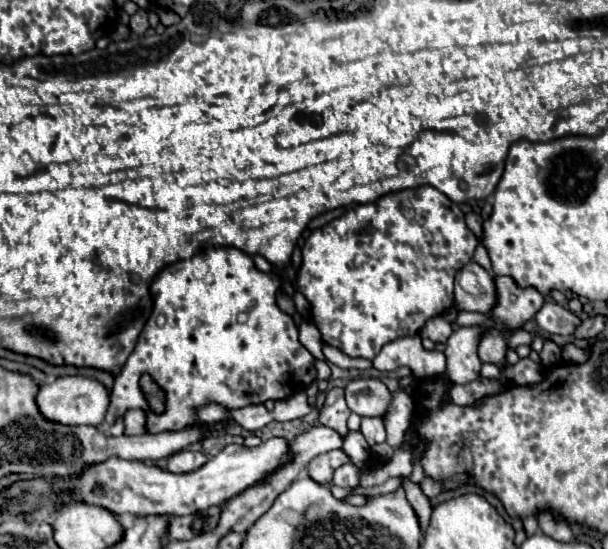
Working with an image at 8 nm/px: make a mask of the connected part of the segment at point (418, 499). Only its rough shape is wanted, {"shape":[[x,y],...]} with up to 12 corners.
{"shape":[[404,482],[420,528],[428,528],[432,506],[418,484]]}

